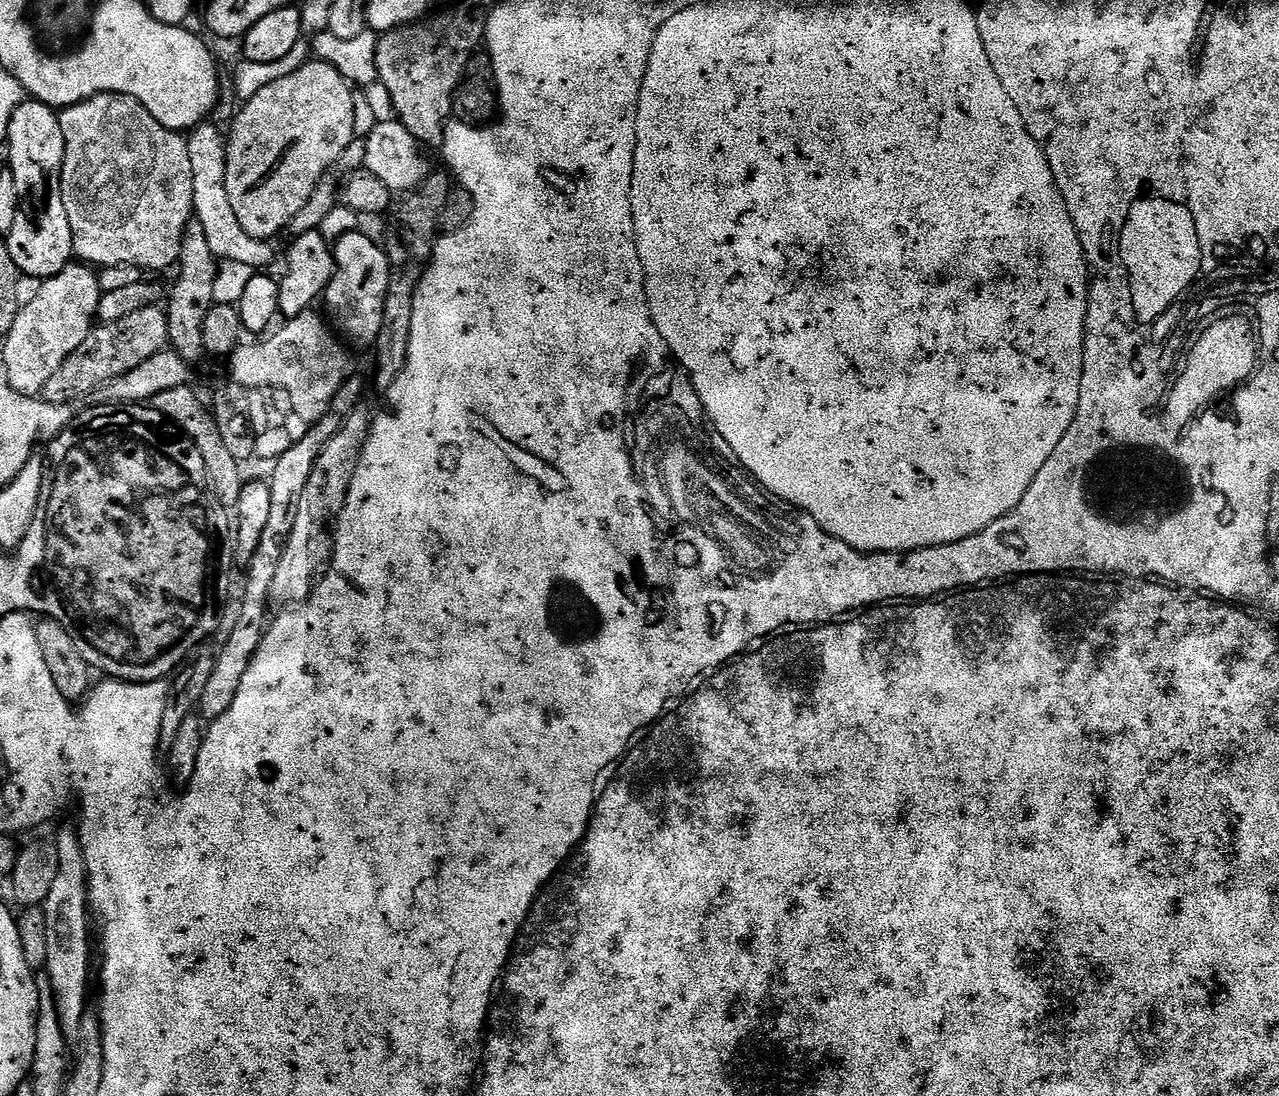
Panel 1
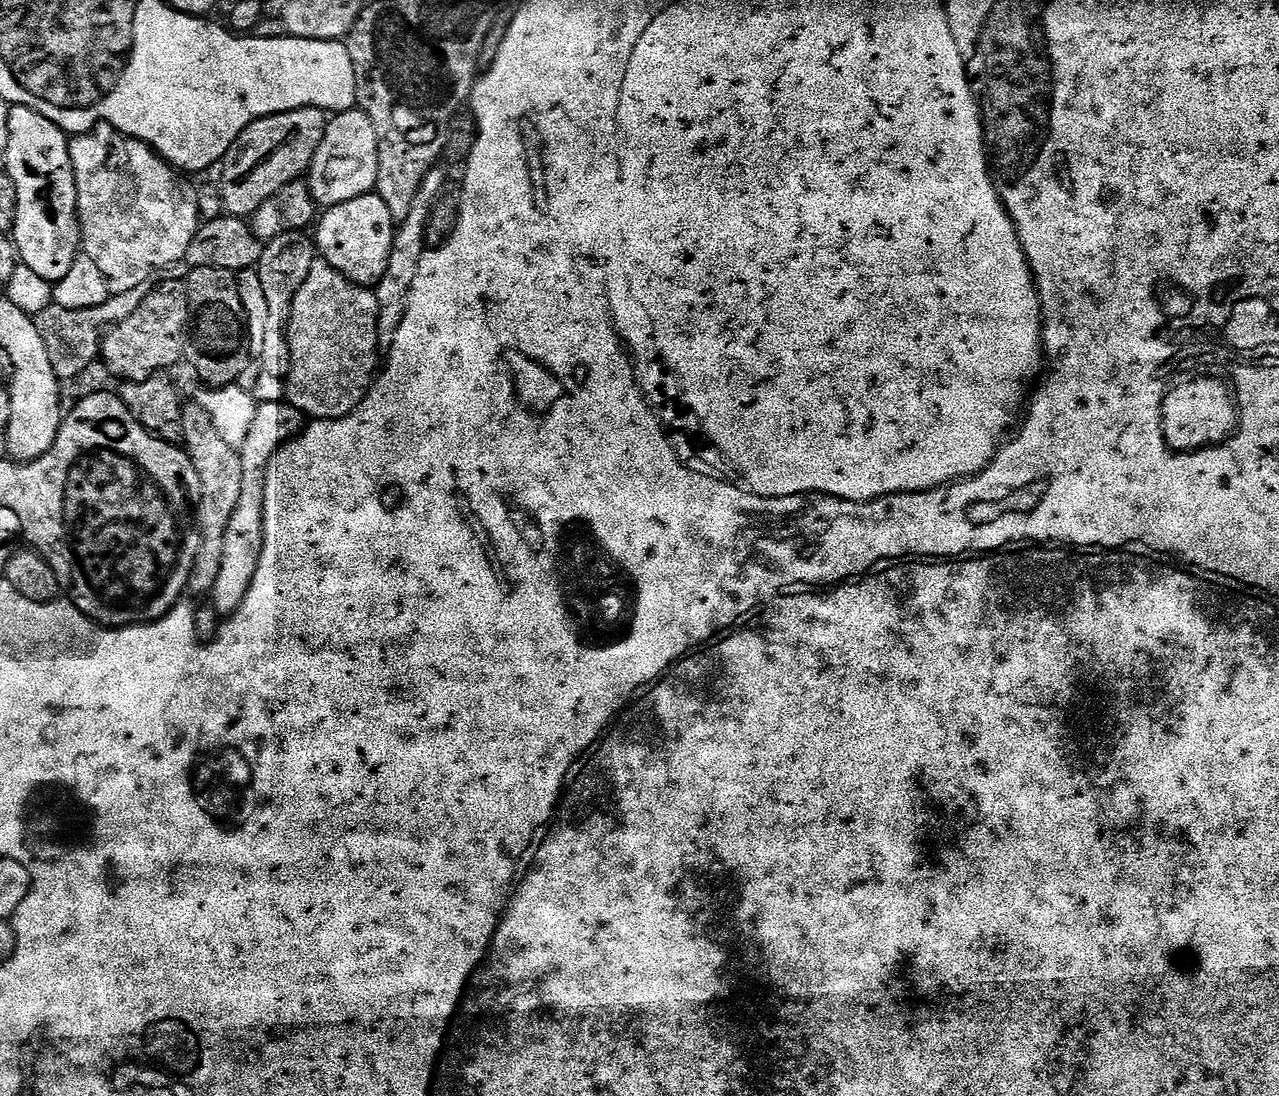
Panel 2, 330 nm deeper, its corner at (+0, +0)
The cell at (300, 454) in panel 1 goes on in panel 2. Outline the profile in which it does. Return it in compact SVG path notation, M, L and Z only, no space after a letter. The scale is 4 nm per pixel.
M283 399L256 405L250 434L246 434L246 442L238 450L242 458L242 498L238 500L238 510L234 510L234 518L230 518L230 526L226 532L226 551L222 556L222 570L218 570L218 582L214 584L210 593L210 601L221 617L231 616L242 606L263 556L266 470L274 454L289 440L299 436L305 424L304 413Z

